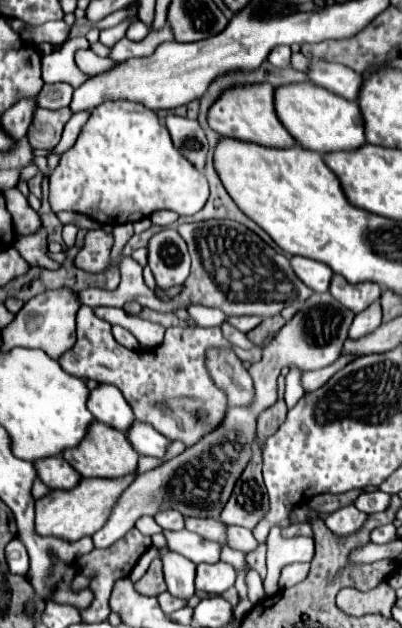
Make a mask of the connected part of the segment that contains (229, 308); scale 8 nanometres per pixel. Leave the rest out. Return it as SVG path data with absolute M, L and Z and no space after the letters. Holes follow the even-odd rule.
M211 219L211 221L197 221L197 223L181 223L177 227L181 237L189 245L191 253L191 275L183 283L183 289L179 295L171 297L169 301L161 301L153 289L149 289L143 281L143 267L131 259L125 257L121 251L125 243L133 235L133 223L115 225L113 229L113 249L111 259L121 271L121 285L115 291L103 291L103 289L85 289L79 293L79 299L83 305L89 307L123 307L129 301L137 301L143 307L149 307L159 313L175 313L177 309L187 309L189 305L203 305L203 307L217 307L225 315L257 315L257 317L271 317L281 313L291 303L303 303L307 301L313 291L299 281L299 277L293 273L289 261L285 255L271 249L261 237L257 237L253 231L249 231L245 225L229 219ZM237 277L243 277L243 287Z

